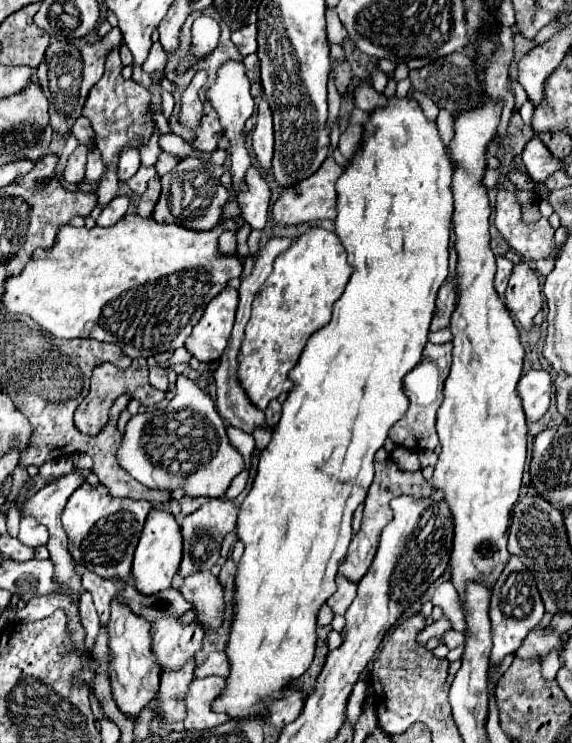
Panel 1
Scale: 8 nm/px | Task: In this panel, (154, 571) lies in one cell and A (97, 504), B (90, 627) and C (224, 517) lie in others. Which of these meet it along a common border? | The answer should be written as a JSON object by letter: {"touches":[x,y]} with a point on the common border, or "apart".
{"A":{"touches":[137,541]},"B":"apart","C":{"touches":[182,544]}}

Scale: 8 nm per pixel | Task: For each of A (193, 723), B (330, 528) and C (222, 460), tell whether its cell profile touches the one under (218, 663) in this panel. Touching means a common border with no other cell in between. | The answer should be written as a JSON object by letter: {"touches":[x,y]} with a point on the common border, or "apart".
{"A":{"touches":[209,675]},"B":{"touches":[229,663]},"C":"apart"}

